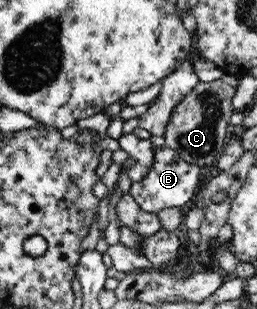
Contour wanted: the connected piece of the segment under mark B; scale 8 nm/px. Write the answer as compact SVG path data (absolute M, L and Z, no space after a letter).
M155 146L152 164L146 176L139 181L132 182L130 193L141 209L149 213L157 213L171 207L187 208L191 206L191 199L195 192L199 192L201 188L199 171L201 171L200 165L188 162L173 149L167 146Z

